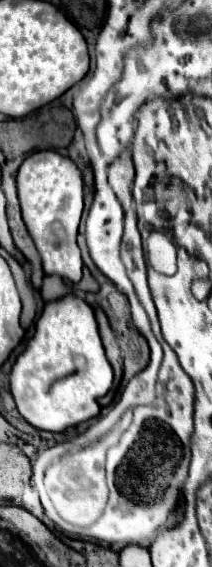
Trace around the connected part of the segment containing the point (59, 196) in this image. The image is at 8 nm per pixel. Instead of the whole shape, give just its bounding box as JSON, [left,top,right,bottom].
[17,150,83,283]

